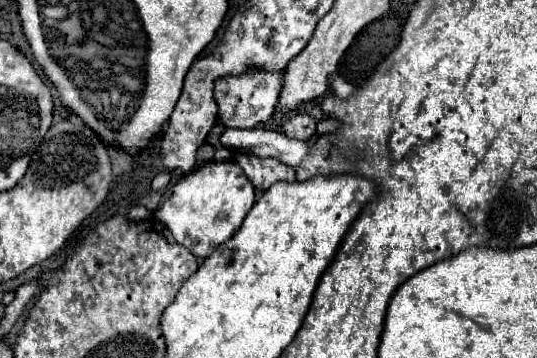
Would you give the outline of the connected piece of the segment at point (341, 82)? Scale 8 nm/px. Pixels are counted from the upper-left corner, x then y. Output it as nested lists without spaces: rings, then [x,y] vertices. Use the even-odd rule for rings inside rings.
[[[335,75],[335,77],[331,79],[329,89],[333,91],[333,95],[337,95],[337,97],[345,99],[345,97],[349,97],[349,95],[353,93],[353,89],[355,89],[355,87],[353,87],[349,81],[345,81],[341,75]]]

